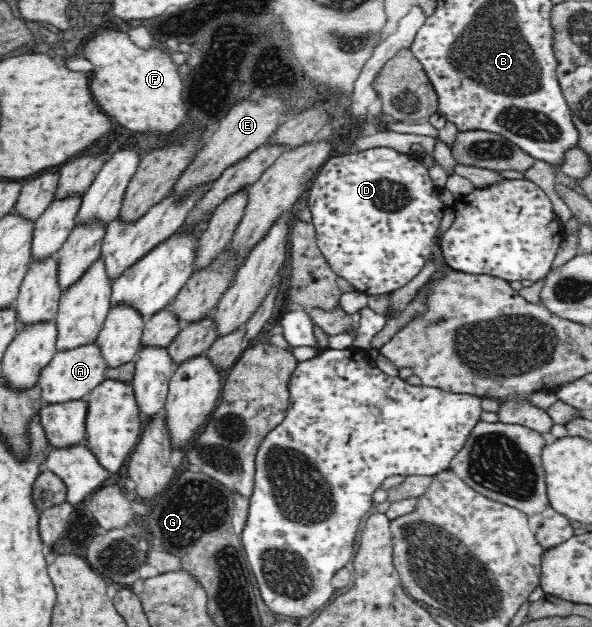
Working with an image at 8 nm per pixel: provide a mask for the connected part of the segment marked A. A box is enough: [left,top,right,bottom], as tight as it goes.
[38,341,106,404]

